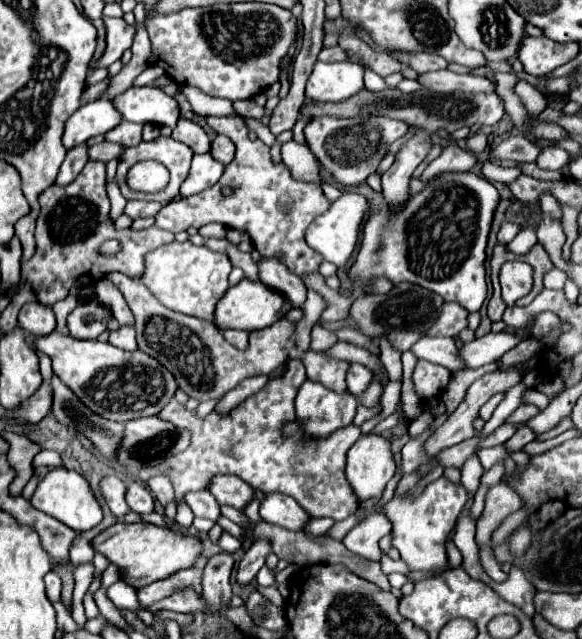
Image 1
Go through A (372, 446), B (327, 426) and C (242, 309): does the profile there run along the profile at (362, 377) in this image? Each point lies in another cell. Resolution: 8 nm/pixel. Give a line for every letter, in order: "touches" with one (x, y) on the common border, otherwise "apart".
A: apart
B: touches (351, 393)
C: apart

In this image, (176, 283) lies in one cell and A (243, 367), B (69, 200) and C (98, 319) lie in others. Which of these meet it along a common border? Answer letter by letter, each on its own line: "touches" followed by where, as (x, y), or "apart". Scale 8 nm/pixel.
A: touches (168, 307)
B: touches (150, 251)
C: apart

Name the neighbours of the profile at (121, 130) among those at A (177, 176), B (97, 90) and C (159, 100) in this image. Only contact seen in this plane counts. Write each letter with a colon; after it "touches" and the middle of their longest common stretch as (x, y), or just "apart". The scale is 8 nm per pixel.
A: touches (133, 146)
B: apart
C: touches (133, 122)

